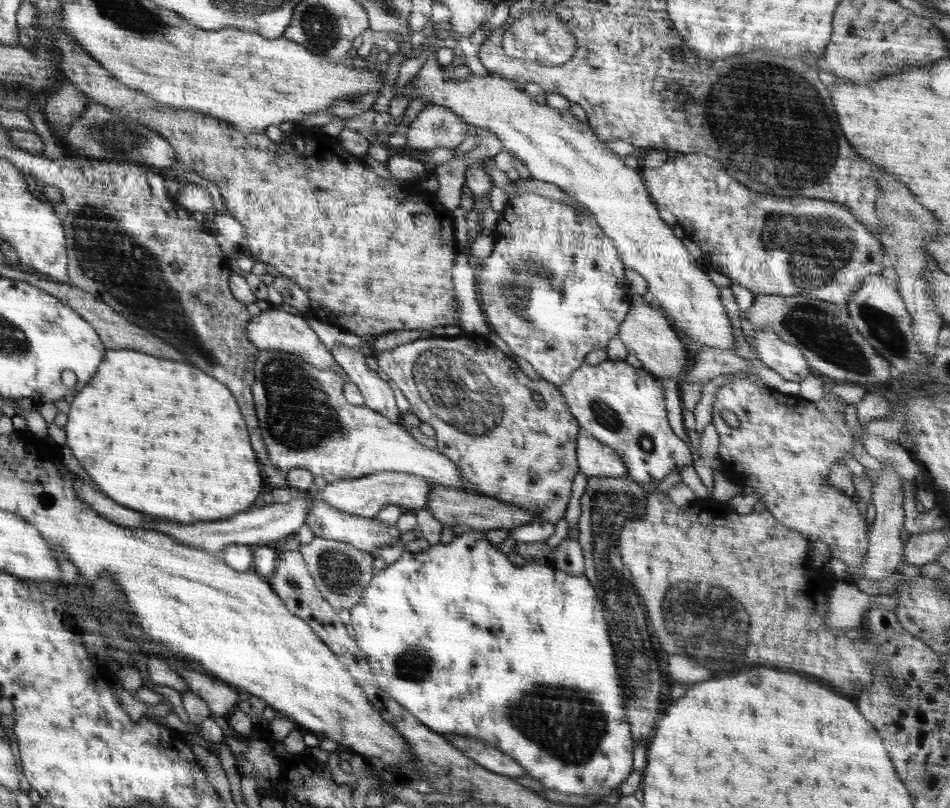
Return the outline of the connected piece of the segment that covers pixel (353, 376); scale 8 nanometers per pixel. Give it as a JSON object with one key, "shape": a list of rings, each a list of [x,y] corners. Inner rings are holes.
{"shape":[[[334,345],[331,350],[344,373],[357,385],[364,405],[388,421],[401,423],[402,414],[397,408],[393,391],[377,372],[367,366],[364,351],[344,345]]]}

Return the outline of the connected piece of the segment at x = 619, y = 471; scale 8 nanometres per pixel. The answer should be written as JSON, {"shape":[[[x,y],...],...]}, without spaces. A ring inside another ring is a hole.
{"shape":[[[581,428],[576,439],[579,472],[587,477],[629,477],[620,454]]]}

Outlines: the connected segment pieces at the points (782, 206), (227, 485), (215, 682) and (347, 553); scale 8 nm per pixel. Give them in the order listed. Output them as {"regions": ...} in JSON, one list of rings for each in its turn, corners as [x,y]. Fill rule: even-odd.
{"regions":[[[[698,153],[676,154],[675,157],[669,158],[668,162],[658,169],[645,167],[641,172],[641,177],[643,178],[644,186],[646,186],[657,208],[669,210],[676,216],[677,223],[684,229],[686,238],[696,243],[696,246],[700,248],[708,262],[716,264],[714,270],[726,275],[732,282],[748,288],[756,296],[771,294],[782,297],[806,295],[816,298],[819,301],[828,301],[834,304],[846,303],[854,293],[859,291],[860,285],[866,277],[880,275],[879,272],[887,265],[880,240],[862,223],[856,220],[856,217],[850,212],[847,206],[816,198],[798,198],[796,200],[796,198],[766,196],[765,194],[752,192],[747,186],[736,182],[734,178],[726,174],[726,170],[722,168],[722,164],[708,155]]],[[[114,349],[110,350],[110,354],[106,355],[106,362],[102,362],[102,370],[98,370],[98,374],[94,374],[94,382],[90,382],[90,386],[86,386],[86,390],[82,390],[82,394],[75,394],[74,400],[70,402],[70,413],[67,415],[67,424],[63,428],[66,431],[65,446],[72,450],[74,458],[78,460],[80,466],[84,468],[84,472],[96,482],[96,486],[110,496],[112,500],[116,500],[122,506],[140,510],[140,512],[148,512],[154,516],[166,516],[184,524],[190,522],[206,522],[206,520],[220,520],[220,518],[228,518],[232,514],[245,513],[252,506],[252,502],[256,500],[256,496],[260,494],[260,486],[262,486],[262,474],[260,474],[260,466],[256,462],[256,454],[250,446],[250,438],[248,438],[248,430],[244,424],[244,418],[240,414],[240,408],[234,396],[230,394],[230,390],[214,380],[212,376],[204,374],[202,370],[188,366],[184,362],[174,362],[174,360],[162,360],[162,358],[154,358],[142,352],[136,352],[132,349]]],[[[174,662],[171,668],[184,679],[188,691],[197,694],[207,702],[212,713],[224,717],[226,712],[235,711],[236,702],[239,701],[237,689],[232,690],[234,687],[224,681],[198,673],[183,664]]],[[[315,536],[308,544],[298,547],[303,556],[309,575],[314,579],[316,588],[324,600],[338,613],[342,608],[354,608],[362,598],[362,593],[370,584],[375,570],[372,567],[373,556],[350,543]]]]}

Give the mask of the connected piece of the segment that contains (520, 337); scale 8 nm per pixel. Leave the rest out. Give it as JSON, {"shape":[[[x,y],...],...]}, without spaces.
{"shape":[[[533,192],[510,197],[501,216],[496,221],[493,240],[492,253],[481,262],[476,278],[479,303],[488,321],[489,328],[508,344],[508,348],[510,348],[513,354],[524,358],[524,360],[528,360],[541,379],[560,386],[584,363],[586,354],[590,354],[592,350],[607,349],[610,339],[613,336],[617,336],[619,326],[625,319],[626,314],[628,314],[632,295],[630,292],[630,281],[624,275],[625,266],[619,257],[617,248],[614,246],[614,242],[596,224],[593,214],[582,203],[577,202],[573,198],[573,194],[569,194],[569,202],[560,202],[559,200],[546,198]]]}

